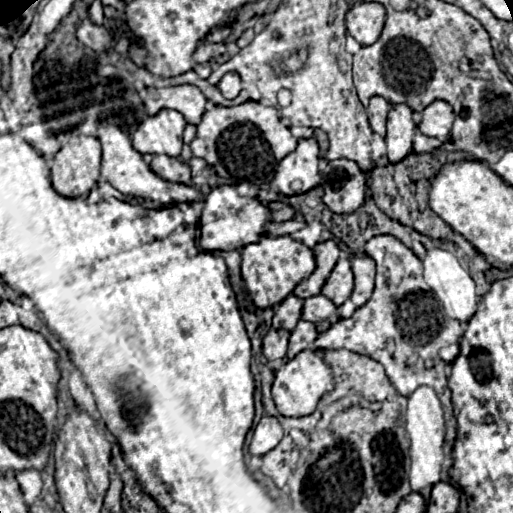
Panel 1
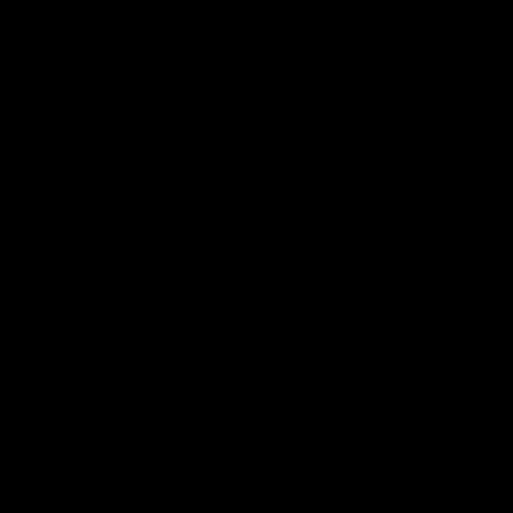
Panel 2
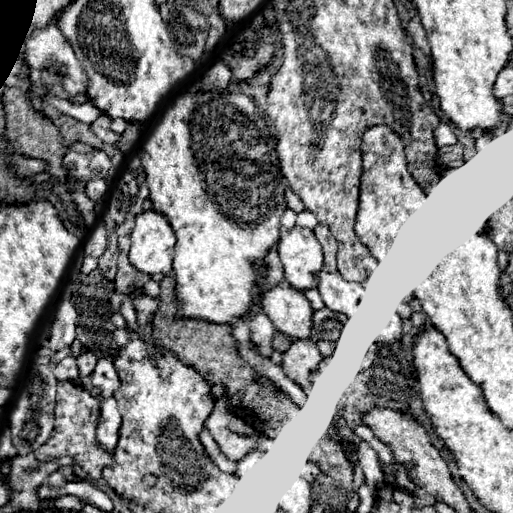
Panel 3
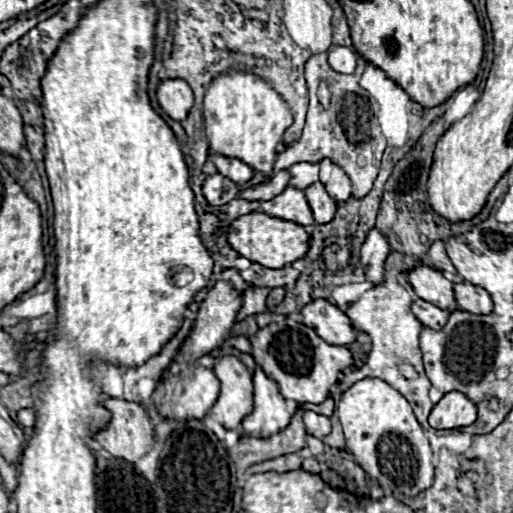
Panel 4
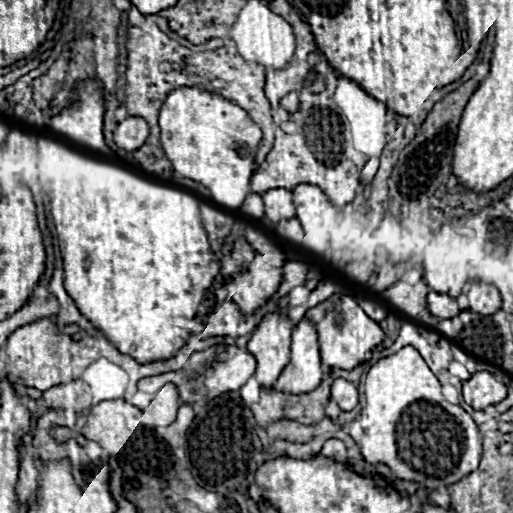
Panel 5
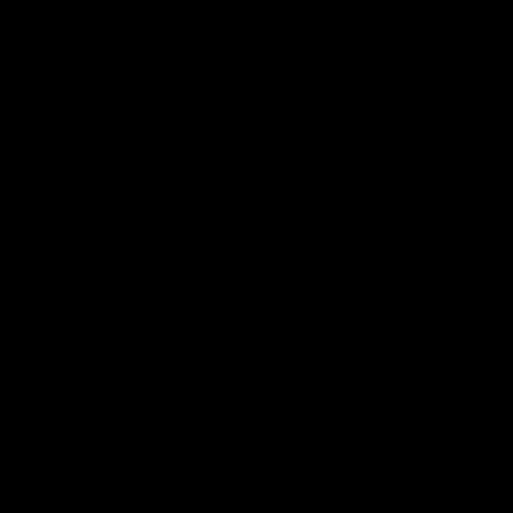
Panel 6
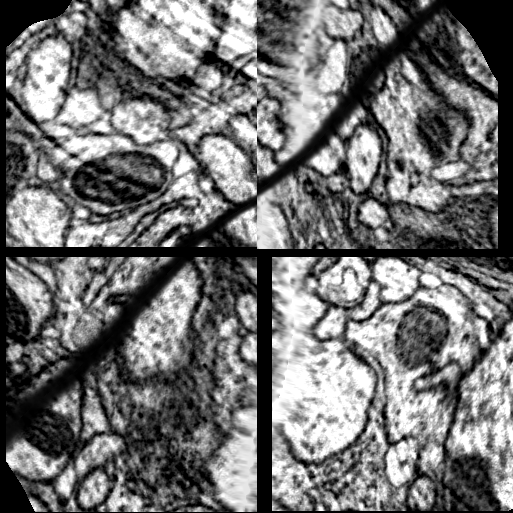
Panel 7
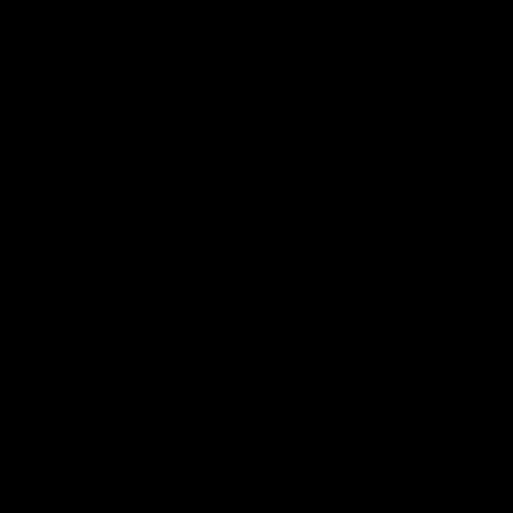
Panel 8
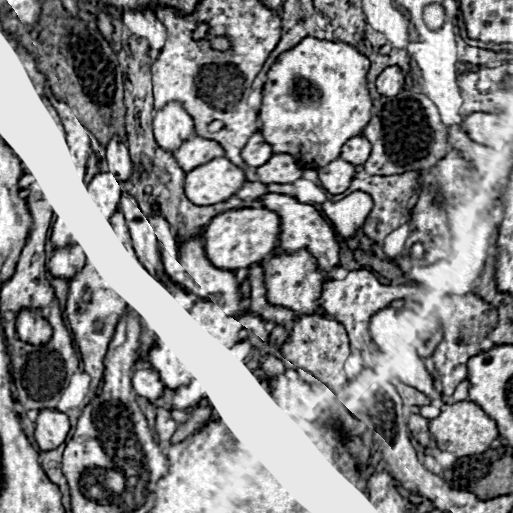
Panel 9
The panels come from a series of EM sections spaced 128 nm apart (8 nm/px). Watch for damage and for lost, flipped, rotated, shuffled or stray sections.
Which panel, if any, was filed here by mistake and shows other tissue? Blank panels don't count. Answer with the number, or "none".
3

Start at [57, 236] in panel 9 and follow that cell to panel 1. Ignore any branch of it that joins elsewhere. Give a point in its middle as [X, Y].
[401, 124]

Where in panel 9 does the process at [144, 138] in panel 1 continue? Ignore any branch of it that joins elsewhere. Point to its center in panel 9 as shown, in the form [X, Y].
[293, 279]

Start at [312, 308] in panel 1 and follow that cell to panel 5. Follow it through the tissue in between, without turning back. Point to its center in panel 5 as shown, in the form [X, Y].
[277, 204]

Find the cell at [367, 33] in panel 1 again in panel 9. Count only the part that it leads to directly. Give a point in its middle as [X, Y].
[51, 427]

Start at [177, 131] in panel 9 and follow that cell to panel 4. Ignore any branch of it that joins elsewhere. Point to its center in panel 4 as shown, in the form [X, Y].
[339, 186]

